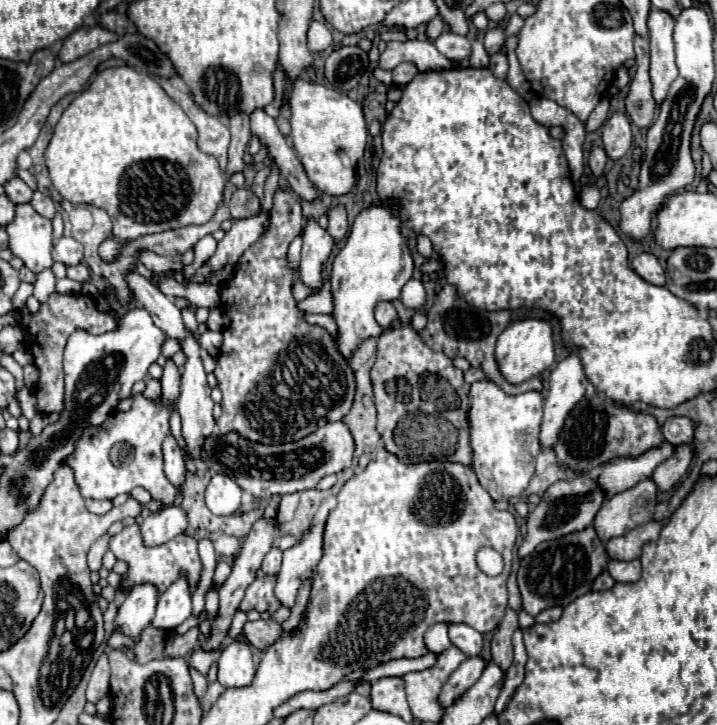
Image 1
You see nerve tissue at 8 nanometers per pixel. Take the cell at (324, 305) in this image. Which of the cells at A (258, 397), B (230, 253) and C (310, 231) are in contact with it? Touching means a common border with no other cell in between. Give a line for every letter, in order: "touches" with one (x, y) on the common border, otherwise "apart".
A: touches (301, 308)
B: apart
C: touches (322, 281)

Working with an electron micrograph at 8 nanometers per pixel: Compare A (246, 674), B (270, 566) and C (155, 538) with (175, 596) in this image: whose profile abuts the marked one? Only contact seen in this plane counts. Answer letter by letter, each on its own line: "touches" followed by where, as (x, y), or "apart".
A: apart
B: apart
C: apart

